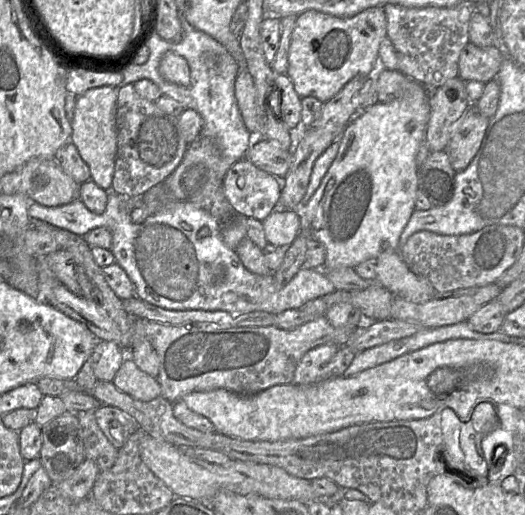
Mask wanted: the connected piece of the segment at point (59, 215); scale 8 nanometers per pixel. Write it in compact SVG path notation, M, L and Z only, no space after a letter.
M109 191L105 211L101 214L91 212L80 198L59 206L44 206L31 202L28 208L33 221L48 223L53 227L85 236L92 229L106 227L112 233L111 251L135 287L136 296L155 306L168 310L206 310L227 311L230 313L248 313L265 311L279 314L288 309L299 309L307 302L336 291L323 270L302 267L285 286L276 283L274 274L258 275L243 265L235 250L223 241L222 224L209 212L190 202L171 202L165 210L150 214L142 223L131 220L131 212L142 204L142 197L132 197Z

